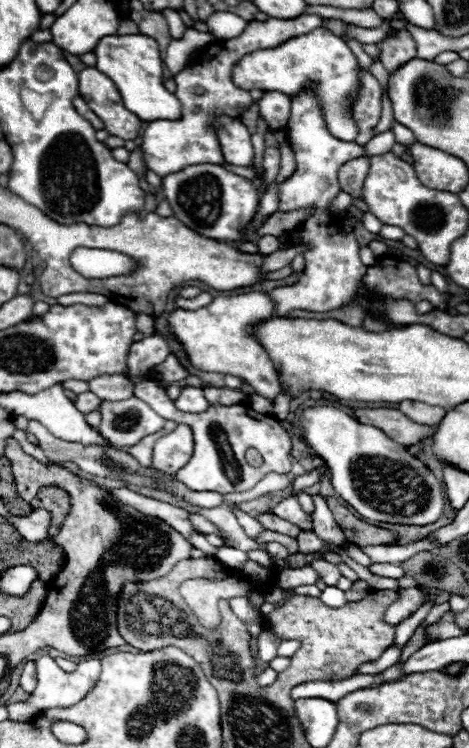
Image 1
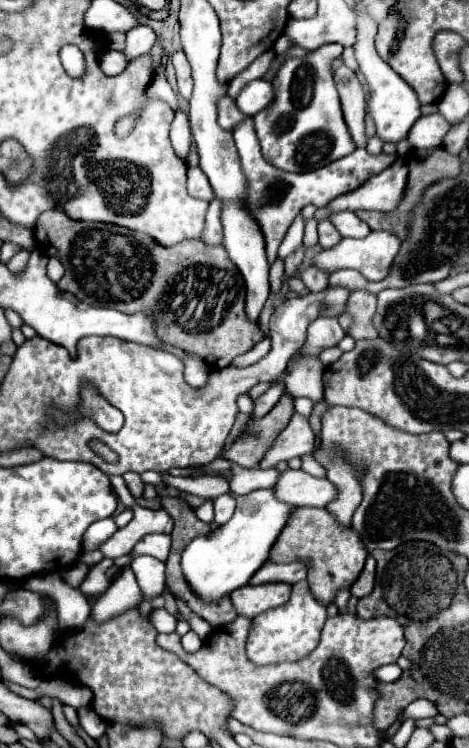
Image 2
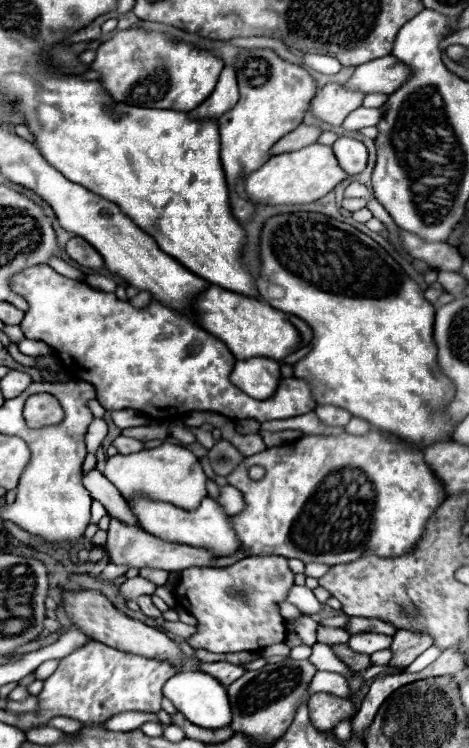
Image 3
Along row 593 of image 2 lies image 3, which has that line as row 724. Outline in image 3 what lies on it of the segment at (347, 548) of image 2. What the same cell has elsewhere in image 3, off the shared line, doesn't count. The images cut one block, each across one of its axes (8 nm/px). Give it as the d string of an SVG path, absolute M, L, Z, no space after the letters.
M316 692L308 698L308 712L314 728L318 728L320 732L328 732L334 730L338 722L352 718L356 714L356 706L348 698Z

